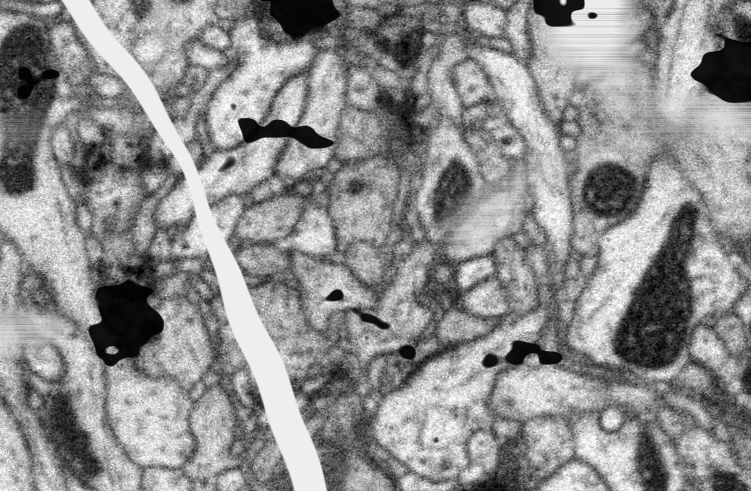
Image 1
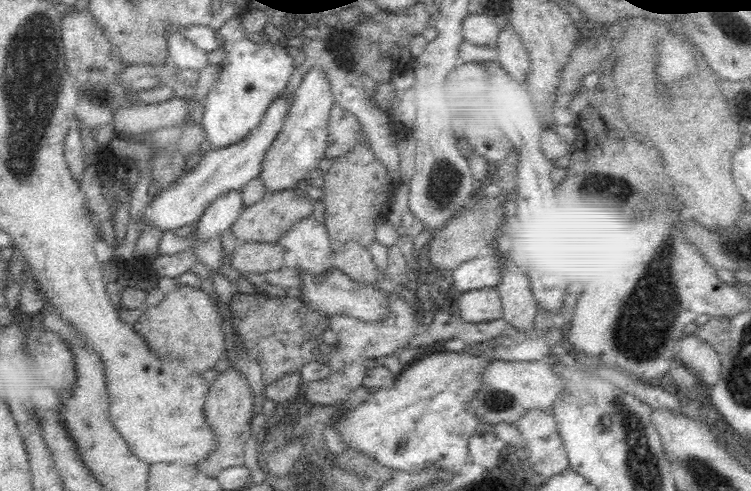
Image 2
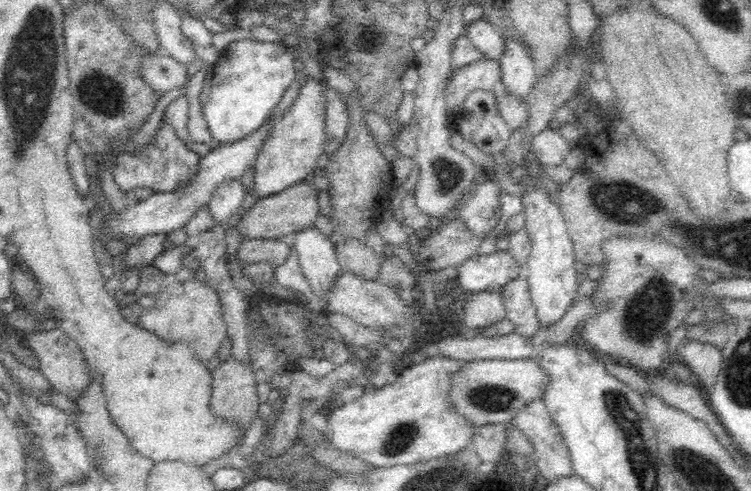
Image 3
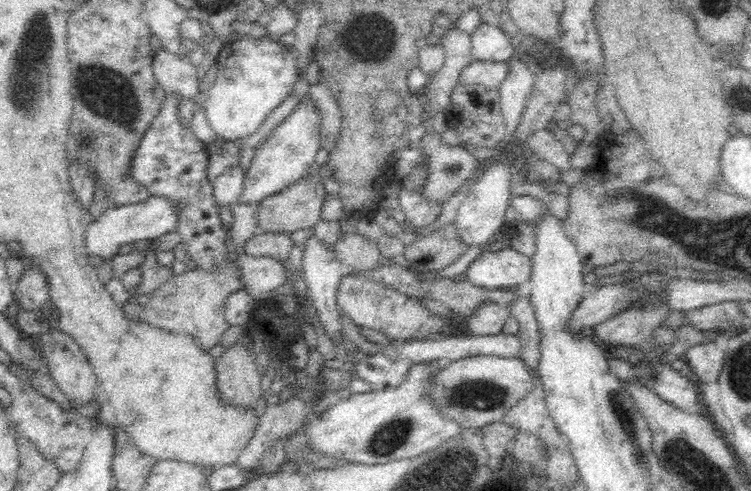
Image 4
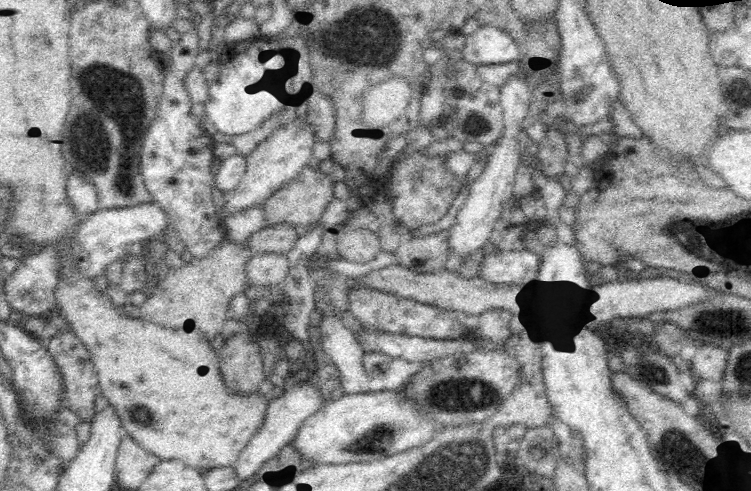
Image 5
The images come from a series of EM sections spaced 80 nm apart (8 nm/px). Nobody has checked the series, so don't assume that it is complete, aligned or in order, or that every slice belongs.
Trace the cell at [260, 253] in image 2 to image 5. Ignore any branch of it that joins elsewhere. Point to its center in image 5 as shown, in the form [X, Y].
[276, 238]

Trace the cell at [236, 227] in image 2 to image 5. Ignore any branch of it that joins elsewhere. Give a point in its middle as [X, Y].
[301, 201]

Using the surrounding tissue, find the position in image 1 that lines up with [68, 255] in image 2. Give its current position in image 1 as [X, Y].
[60, 259]

